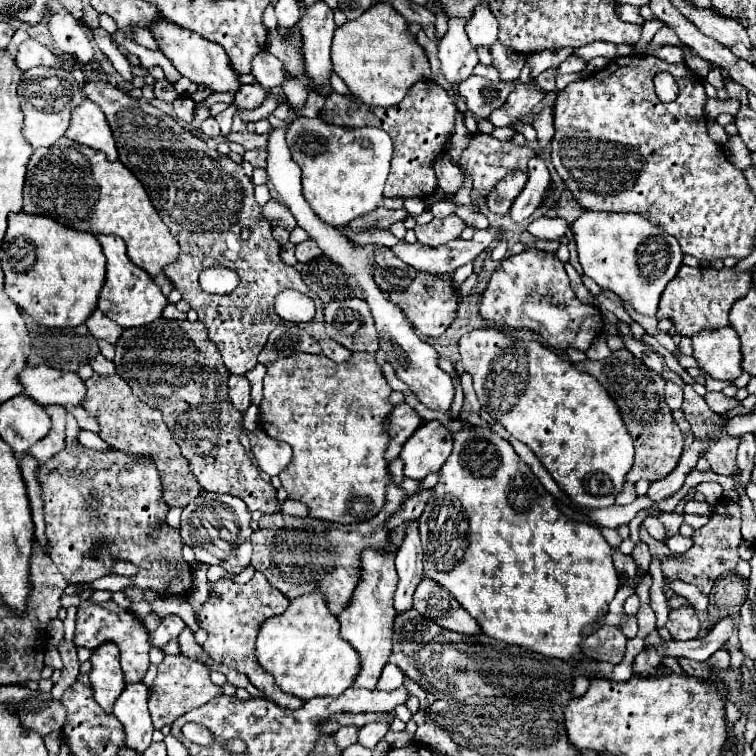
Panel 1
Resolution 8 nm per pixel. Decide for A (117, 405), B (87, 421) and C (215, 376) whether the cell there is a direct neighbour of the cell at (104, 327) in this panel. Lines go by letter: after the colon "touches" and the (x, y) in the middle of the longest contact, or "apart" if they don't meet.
A: apart
B: apart
C: touches (120, 337)

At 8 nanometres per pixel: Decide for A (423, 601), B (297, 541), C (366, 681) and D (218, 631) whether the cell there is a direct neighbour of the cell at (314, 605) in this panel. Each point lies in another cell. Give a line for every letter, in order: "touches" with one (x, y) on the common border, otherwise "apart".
A: apart
B: touches (323, 597)
C: touches (350, 646)
D: touches (262, 667)

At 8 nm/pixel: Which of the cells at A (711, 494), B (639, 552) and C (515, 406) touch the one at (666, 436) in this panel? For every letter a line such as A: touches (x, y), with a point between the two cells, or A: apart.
A: apart
B: apart
C: touches (618, 410)

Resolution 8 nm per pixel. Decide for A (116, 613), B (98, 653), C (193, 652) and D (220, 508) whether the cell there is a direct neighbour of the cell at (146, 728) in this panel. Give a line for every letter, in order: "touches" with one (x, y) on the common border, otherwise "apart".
A: touches (133, 683)
B: touches (117, 696)
C: apart
D: apart

